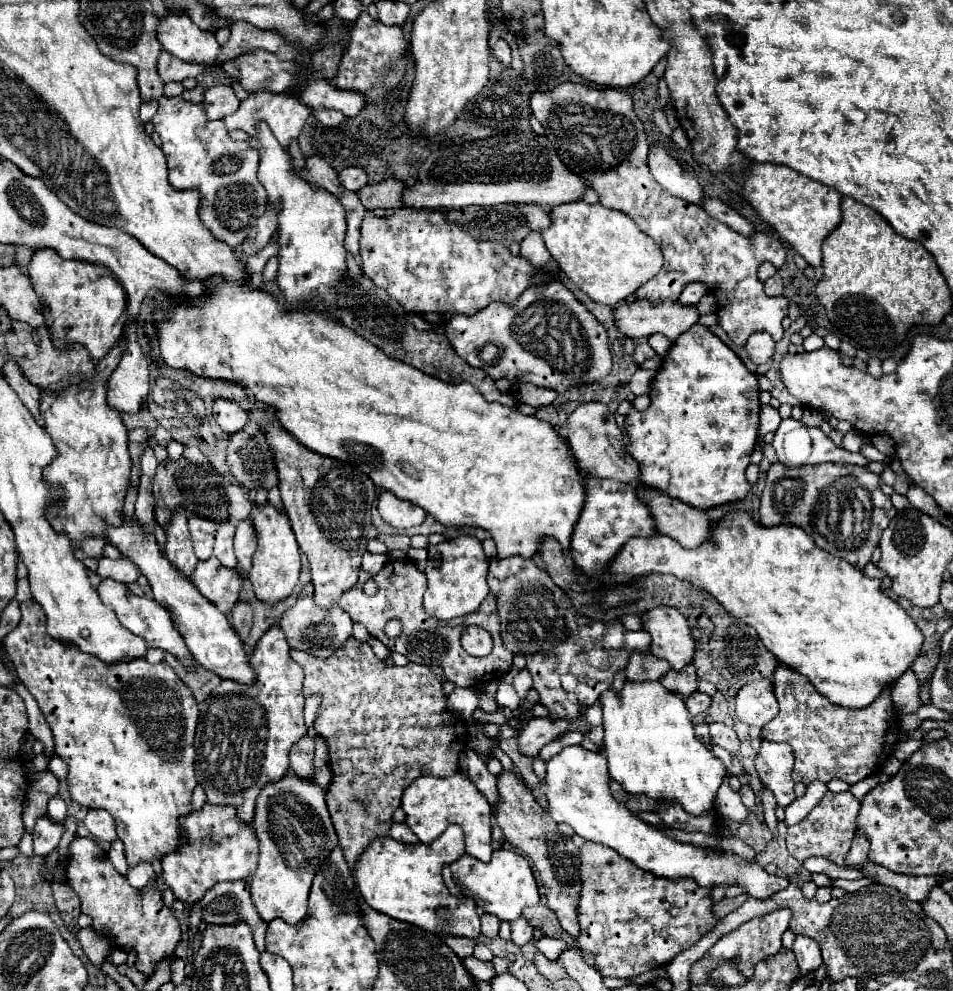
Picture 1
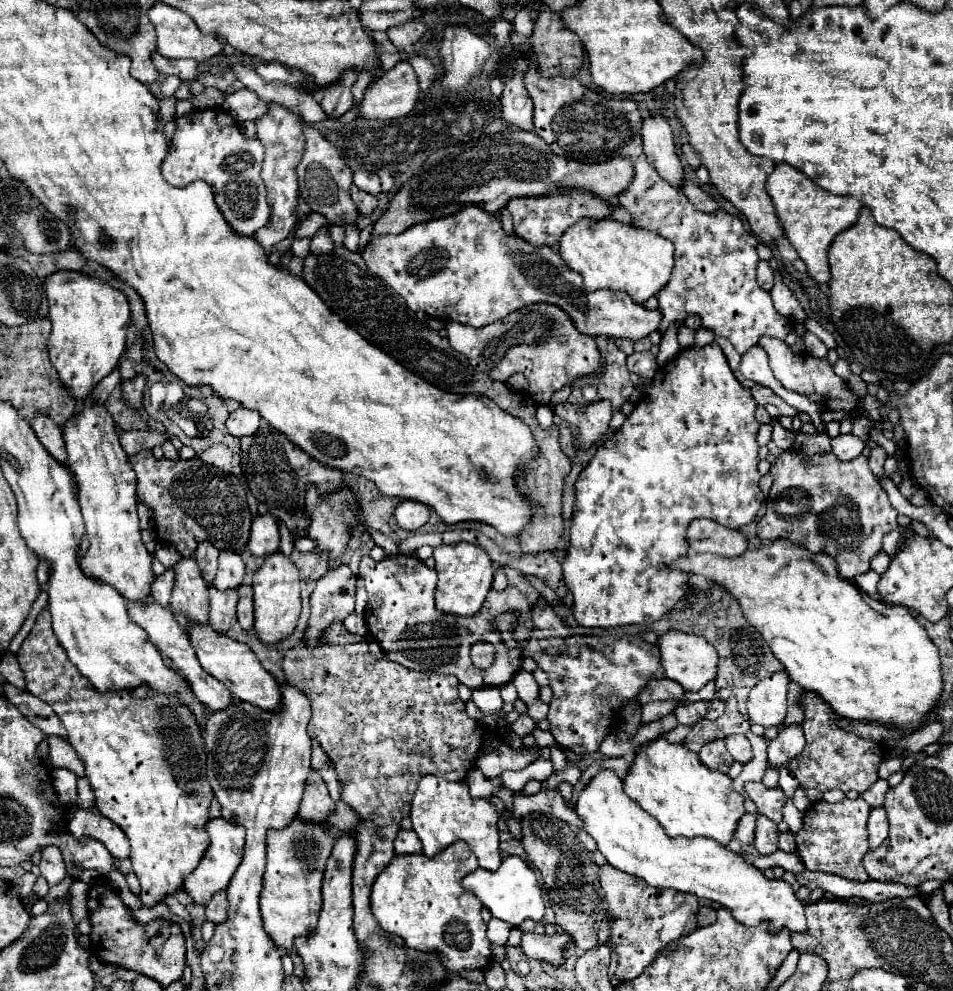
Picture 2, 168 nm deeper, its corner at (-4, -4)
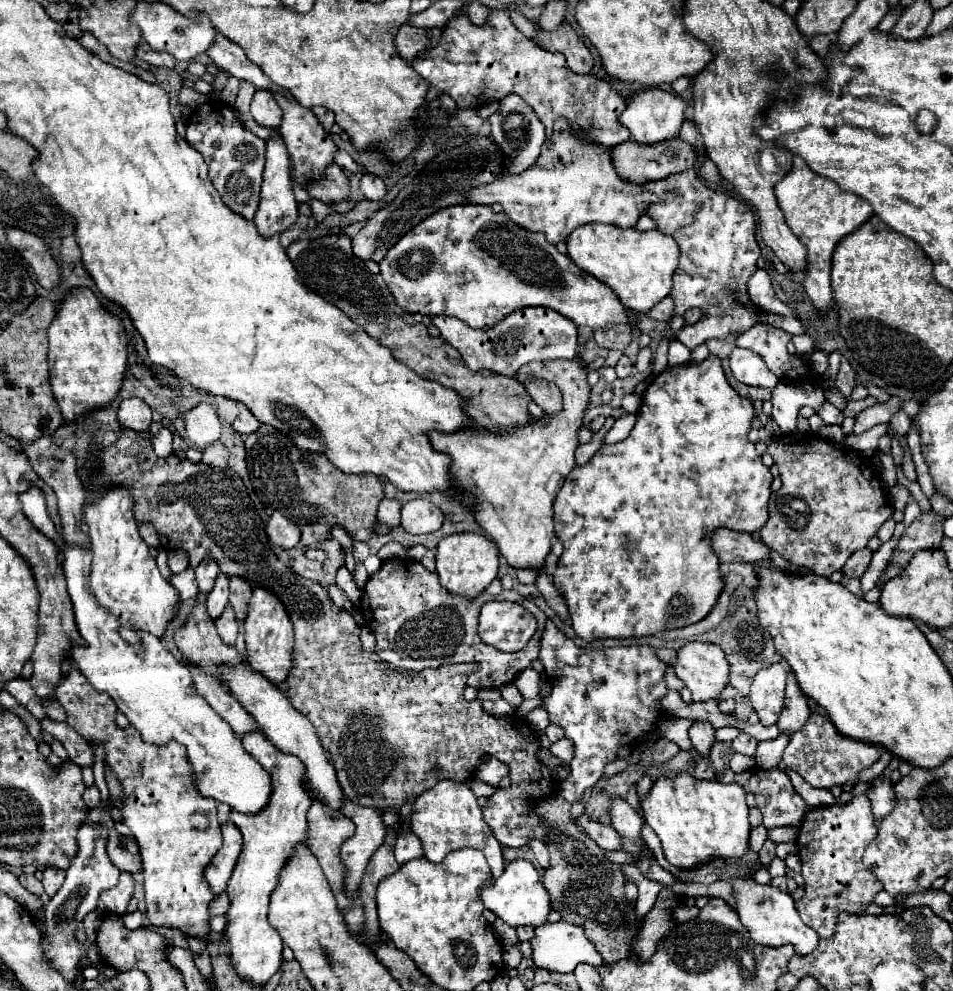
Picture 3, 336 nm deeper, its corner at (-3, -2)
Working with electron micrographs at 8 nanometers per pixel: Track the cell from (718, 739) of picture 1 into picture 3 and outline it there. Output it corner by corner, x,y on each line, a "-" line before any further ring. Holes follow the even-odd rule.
742,733
742,735
738,735
734,741
732,741
732,749
736,751
736,753
742,753
742,755
748,755
748,757
754,757
754,753
756,753
756,739
750,739
750,735
746,735
746,733

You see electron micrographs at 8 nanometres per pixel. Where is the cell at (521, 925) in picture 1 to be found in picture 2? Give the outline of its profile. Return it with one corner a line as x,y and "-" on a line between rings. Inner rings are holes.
525,933
521,939
521,949
529,959
535,961
547,961
547,963
557,963
561,959
561,949
567,947
571,941
571,935
555,933
555,935
535,935
535,933

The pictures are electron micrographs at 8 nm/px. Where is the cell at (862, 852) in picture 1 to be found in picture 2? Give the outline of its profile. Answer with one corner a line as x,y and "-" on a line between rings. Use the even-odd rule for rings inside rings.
885,807
871,809
867,829
869,829
869,847
871,849
879,847
887,839
887,835
889,835
889,821
887,821

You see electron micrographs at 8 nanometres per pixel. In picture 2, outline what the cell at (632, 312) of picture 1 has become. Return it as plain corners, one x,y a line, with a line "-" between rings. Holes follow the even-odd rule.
467,205
461,211
433,219
427,223
413,225
411,229
403,231
401,235
387,235
379,237
379,241
369,243
363,253
363,261
381,281
385,281
391,289
395,289
413,311
425,311
427,315
441,319
441,321
459,321
471,327
491,325
495,321
505,319
509,313
531,305
531,303
549,303
561,307
575,323
579,333
597,337
623,337
631,341
639,341
649,333
657,331
659,327
659,311
649,311
643,305
635,305
627,293
597,289
587,291
579,273
569,269
559,253
551,247
541,245
535,247
529,241
523,241
515,233
505,233
501,221
493,219
487,211

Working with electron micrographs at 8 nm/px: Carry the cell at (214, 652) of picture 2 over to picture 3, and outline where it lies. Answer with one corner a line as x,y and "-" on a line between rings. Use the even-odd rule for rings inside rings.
242,663
242,667
234,667
234,671
226,671
226,687
242,703
242,707
256,719
258,727
266,733
266,737
280,751
296,755
306,765
306,777
308,777
310,791
320,801
328,803
332,809
338,809
340,799
342,799
342,791
340,791
340,785
336,779
336,771
334,771
332,763
326,759
320,739
318,739
312,723
306,719
306,715
296,711
288,703
286,695
274,683
270,683
264,675
258,675
258,671
254,671
248,663

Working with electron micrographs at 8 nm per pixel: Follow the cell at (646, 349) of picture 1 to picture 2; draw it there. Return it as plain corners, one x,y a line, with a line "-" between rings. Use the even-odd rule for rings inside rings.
651,351
645,353
633,353
627,357
627,369
631,373
637,373
643,379
653,379
655,371
657,371
657,361
655,355

